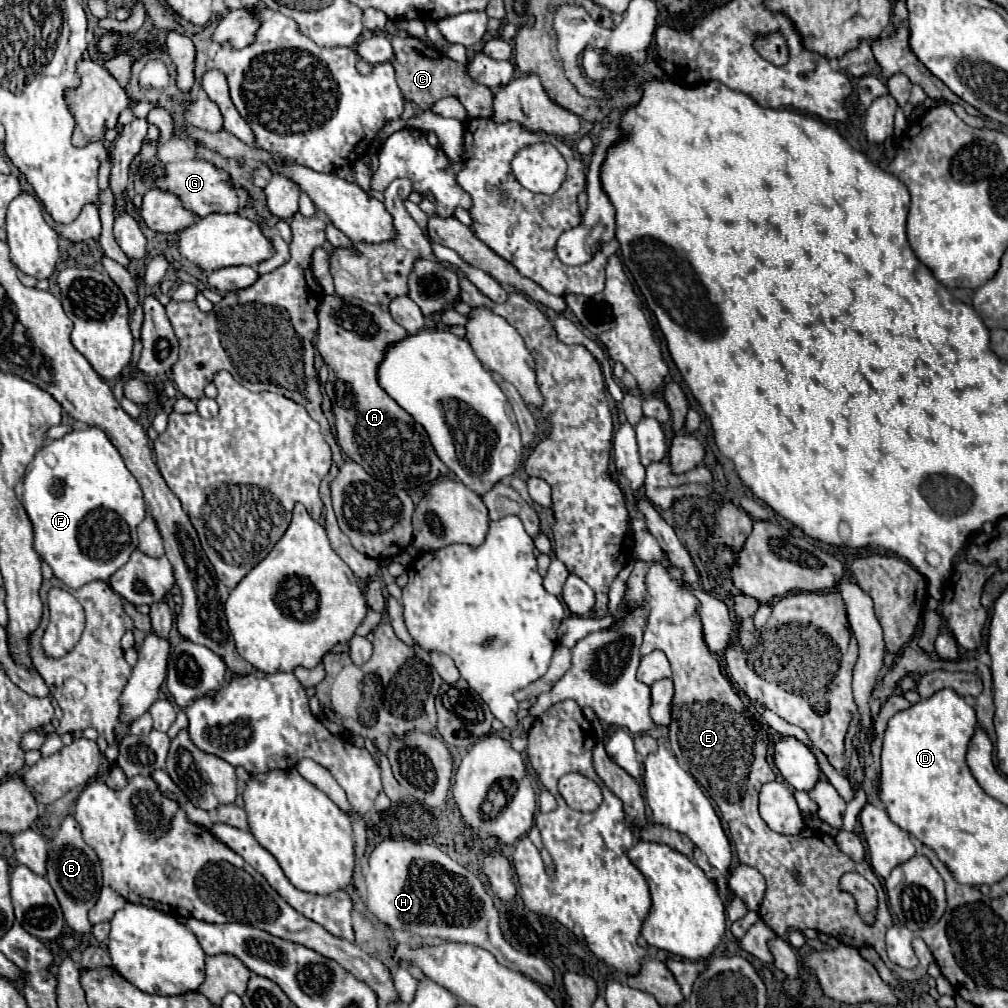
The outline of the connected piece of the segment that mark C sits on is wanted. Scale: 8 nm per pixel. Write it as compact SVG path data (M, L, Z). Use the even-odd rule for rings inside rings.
M411 36L393 38L393 50L395 50L395 58L393 58L391 64L395 68L397 84L403 92L403 96L405 96L405 102L413 102L417 106L417 110L425 110L425 106L431 108L441 98L455 96L465 106L469 118L489 118L493 114L493 108L491 108L493 94L491 94L491 90L487 86L481 86L481 84L473 82L467 76L467 72L463 70L463 64L439 54L437 50L427 46L423 40L411 38ZM421 50L425 50L425 52L431 50L431 56L423 54Z

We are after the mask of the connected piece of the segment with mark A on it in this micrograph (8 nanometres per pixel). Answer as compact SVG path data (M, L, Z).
M323 296L317 308L317 350L329 368L325 392L333 404L337 442L341 450L359 466L363 466L379 482L411 490L421 484L445 476L449 468L435 454L425 430L417 424L377 382L377 364L385 348L407 336L407 330L393 322L391 314L381 306L359 298L343 300L339 296Z

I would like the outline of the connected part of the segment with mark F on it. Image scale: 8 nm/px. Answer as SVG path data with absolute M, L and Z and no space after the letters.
M97 426L73 428L63 438L47 442L15 484L15 494L33 524L33 546L39 558L47 562L53 574L69 588L81 588L91 580L109 580L137 548L137 526L145 518L143 490L125 466L119 450Z

